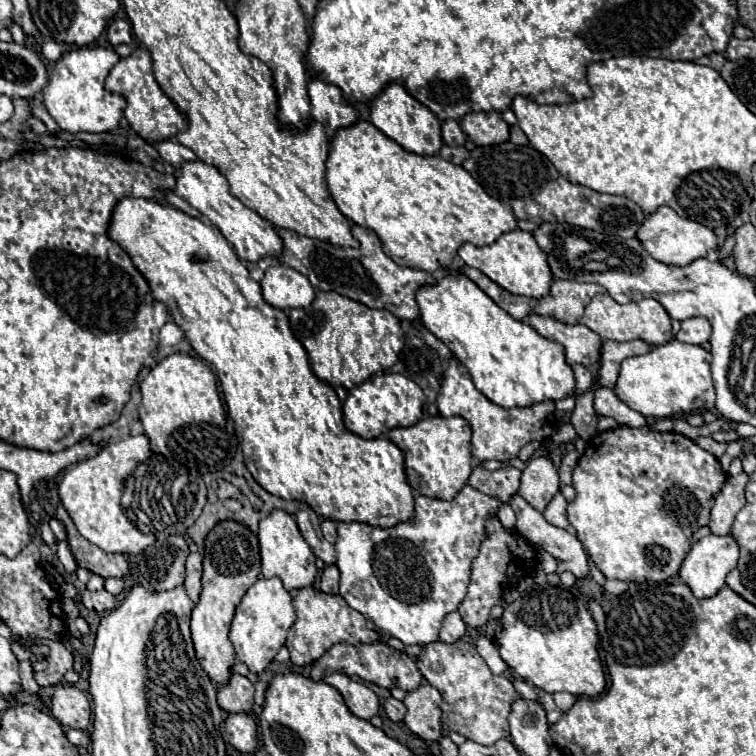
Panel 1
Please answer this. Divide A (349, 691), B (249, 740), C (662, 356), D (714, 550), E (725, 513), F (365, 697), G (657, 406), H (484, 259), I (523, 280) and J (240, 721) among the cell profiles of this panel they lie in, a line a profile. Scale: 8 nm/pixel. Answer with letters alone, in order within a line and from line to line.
A F
B J
C G
D
E
H I

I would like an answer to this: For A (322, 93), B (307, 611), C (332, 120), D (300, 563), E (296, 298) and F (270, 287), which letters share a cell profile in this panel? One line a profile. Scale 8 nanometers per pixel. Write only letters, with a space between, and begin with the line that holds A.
A C
B
D
E F

